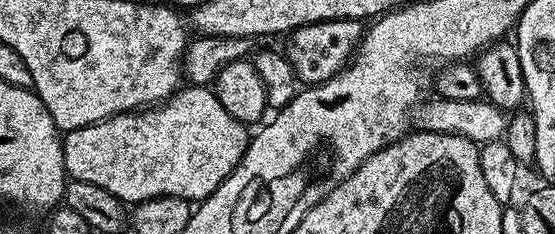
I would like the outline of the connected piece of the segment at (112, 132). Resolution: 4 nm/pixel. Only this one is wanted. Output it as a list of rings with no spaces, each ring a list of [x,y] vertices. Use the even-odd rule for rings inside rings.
[[[184,86],[173,92],[167,100],[155,106],[149,106],[135,112],[119,112],[117,116],[109,116],[106,120],[99,120],[81,128],[67,129],[62,136],[64,170],[71,179],[90,182],[94,186],[102,186],[102,190],[116,196],[128,206],[135,206],[144,200],[158,198],[159,196],[173,196],[174,198],[182,198],[191,202],[199,202],[205,200],[210,194],[214,194],[214,190],[218,190],[218,186],[222,186],[224,179],[232,175],[233,170],[238,166],[238,162],[244,157],[244,152],[248,149],[249,139],[249,129],[242,122],[238,122],[238,118],[226,114],[226,110],[218,102],[215,91],[211,87]]]

